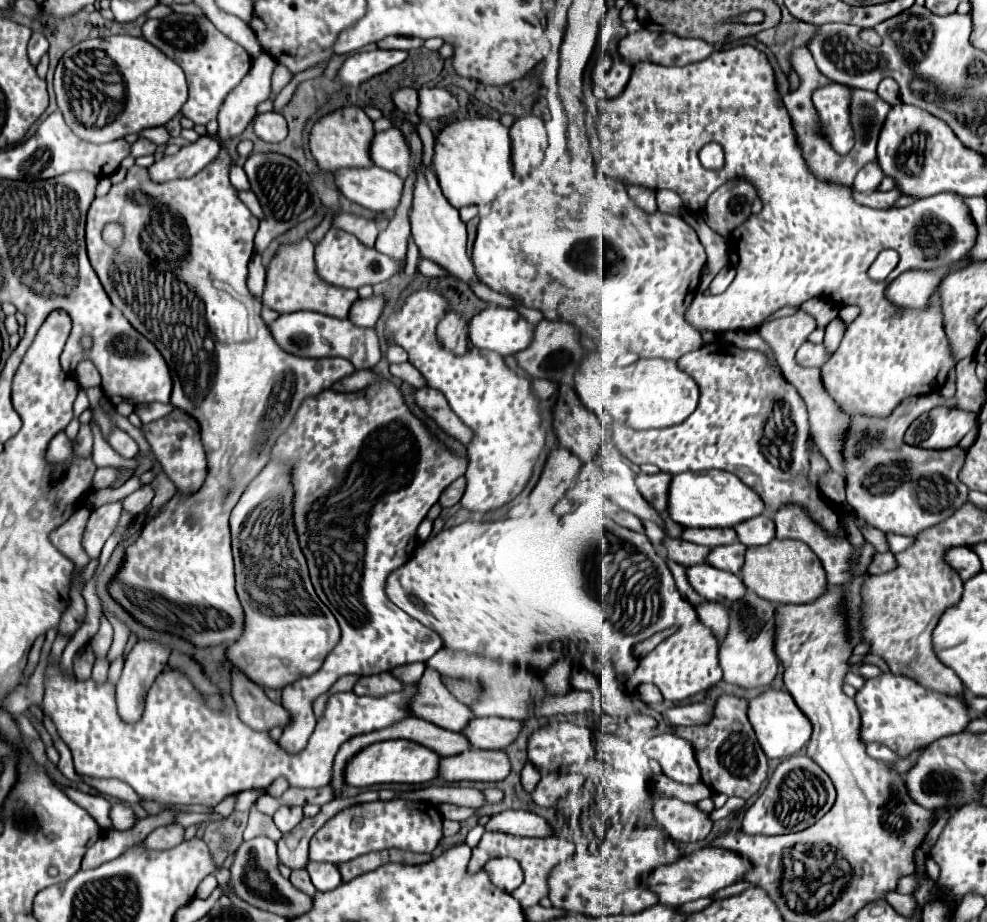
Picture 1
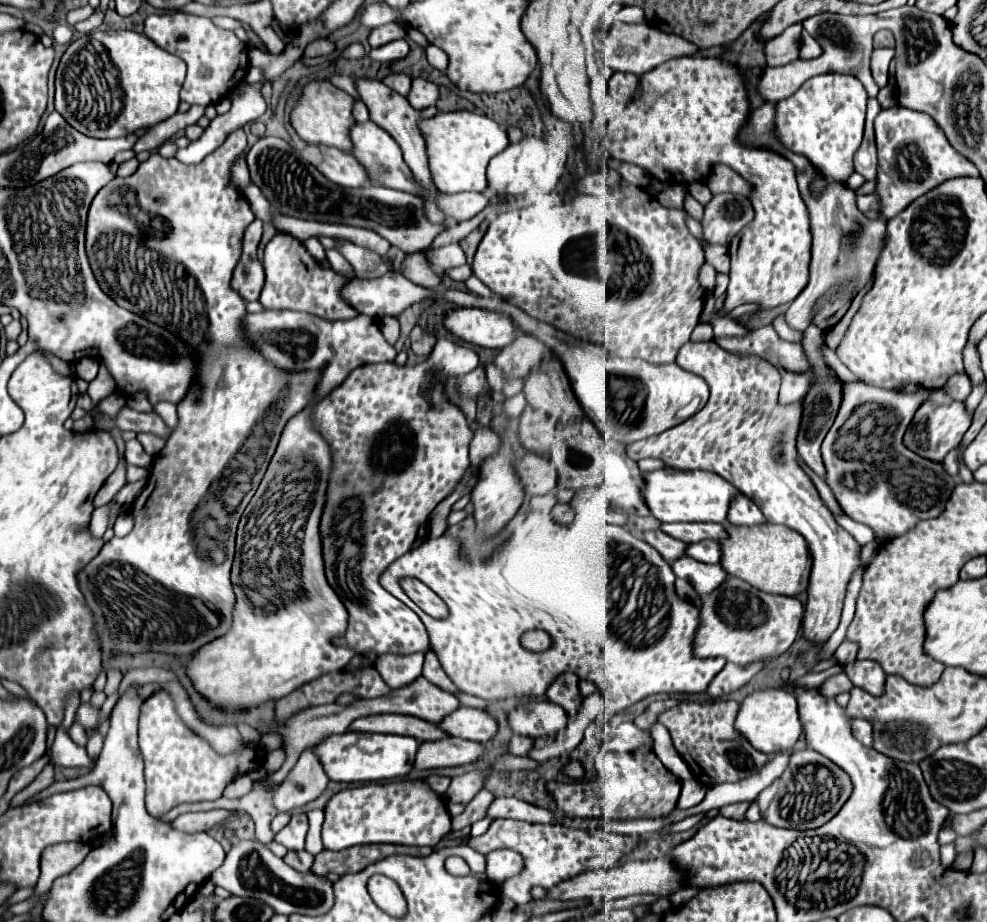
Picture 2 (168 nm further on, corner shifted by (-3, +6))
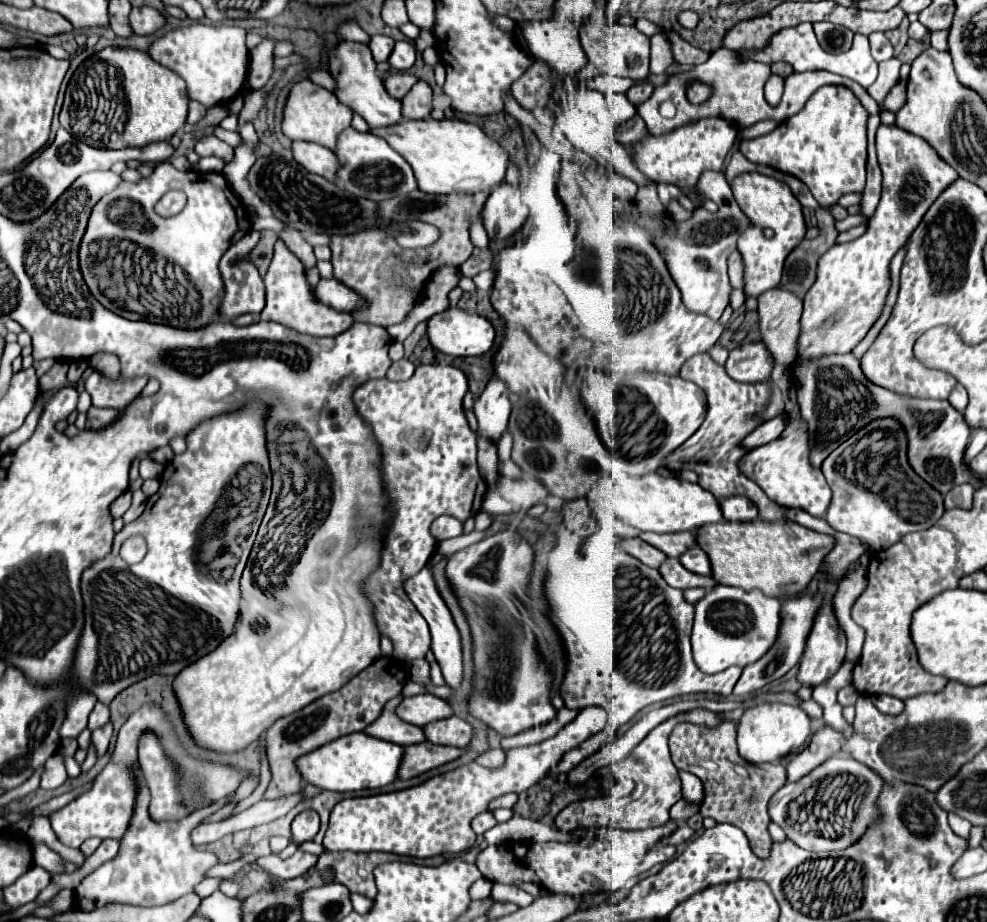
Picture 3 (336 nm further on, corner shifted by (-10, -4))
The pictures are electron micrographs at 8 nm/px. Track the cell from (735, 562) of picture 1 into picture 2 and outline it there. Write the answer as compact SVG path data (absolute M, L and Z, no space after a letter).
M703 540L703 544L689 544L687 556L705 562L705 564L719 564L721 562L721 544L715 540Z

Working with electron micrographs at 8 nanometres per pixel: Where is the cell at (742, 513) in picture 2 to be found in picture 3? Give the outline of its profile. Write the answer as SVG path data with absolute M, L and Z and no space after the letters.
M730 496L720 502L722 516L732 522L750 522L758 518L758 508L746 496Z

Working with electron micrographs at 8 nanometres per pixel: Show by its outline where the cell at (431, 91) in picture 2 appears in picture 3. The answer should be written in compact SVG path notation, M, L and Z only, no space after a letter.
M418 82L410 88L410 92L400 100L402 102L402 116L410 120L424 120L430 118L432 112L432 90L426 82Z

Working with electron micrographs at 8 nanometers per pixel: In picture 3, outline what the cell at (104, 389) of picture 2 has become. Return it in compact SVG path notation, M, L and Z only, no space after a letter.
M98 352L98 354L92 354L88 362L92 368L106 374L108 378L118 378L118 374L120 374L120 360L114 354Z

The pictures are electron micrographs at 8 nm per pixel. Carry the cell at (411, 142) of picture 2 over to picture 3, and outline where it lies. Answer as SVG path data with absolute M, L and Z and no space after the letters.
M340 42L336 48L328 52L328 70L336 82L334 96L344 102L352 112L360 114L370 128L382 128L390 126L402 120L402 104L400 100L394 100L382 80L376 76L376 62L372 58L372 52L368 44L358 44L358 42Z

